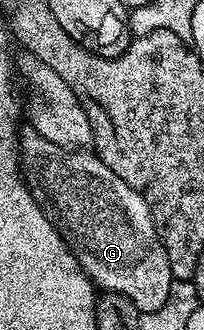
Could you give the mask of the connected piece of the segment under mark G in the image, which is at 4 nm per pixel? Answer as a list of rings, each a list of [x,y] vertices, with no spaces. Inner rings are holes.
[[[31,126],[20,136],[20,167],[32,198],[99,289],[120,293],[131,300],[141,313],[158,311],[164,306],[168,301],[169,286],[175,278],[145,196],[128,186],[128,182],[124,182],[124,178],[113,172],[93,151],[56,146],[55,142],[48,141]]]

